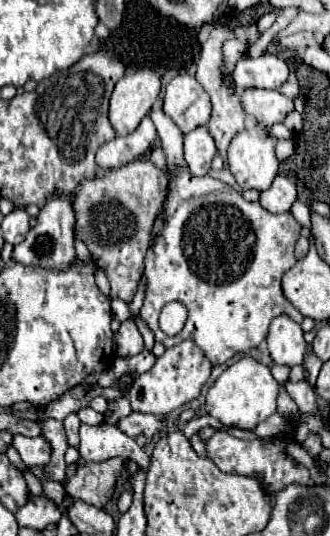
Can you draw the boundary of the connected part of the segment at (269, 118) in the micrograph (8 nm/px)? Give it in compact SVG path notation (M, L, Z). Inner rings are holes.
M243 90L241 106L251 114L257 124L271 128L277 122L283 122L285 116L293 110L293 100L283 96L277 90Z

